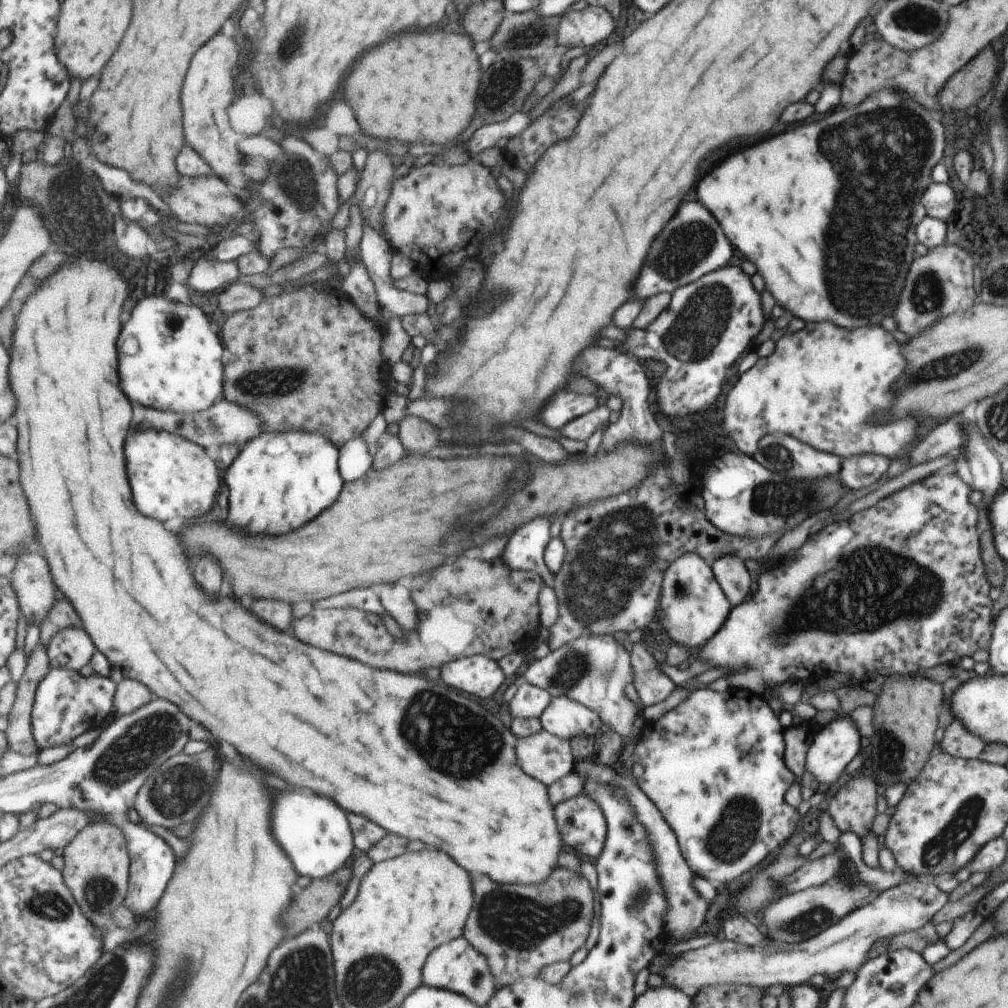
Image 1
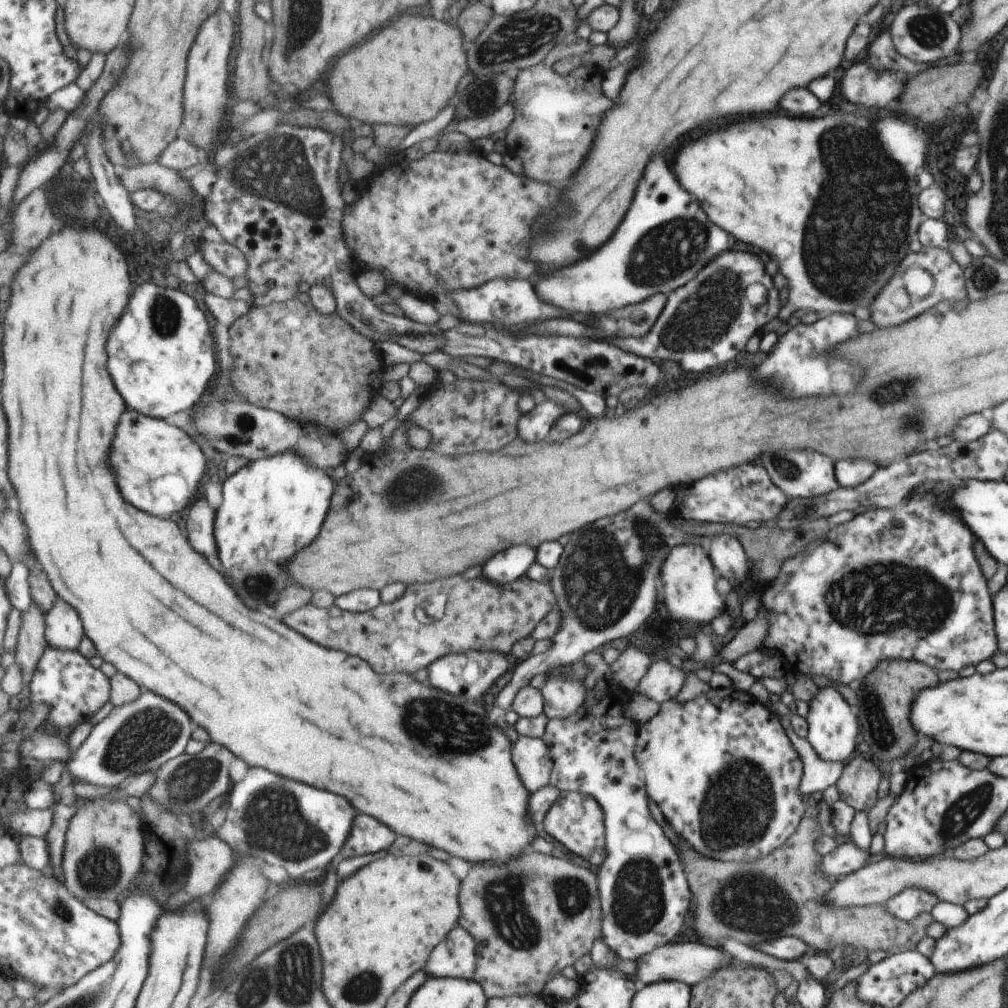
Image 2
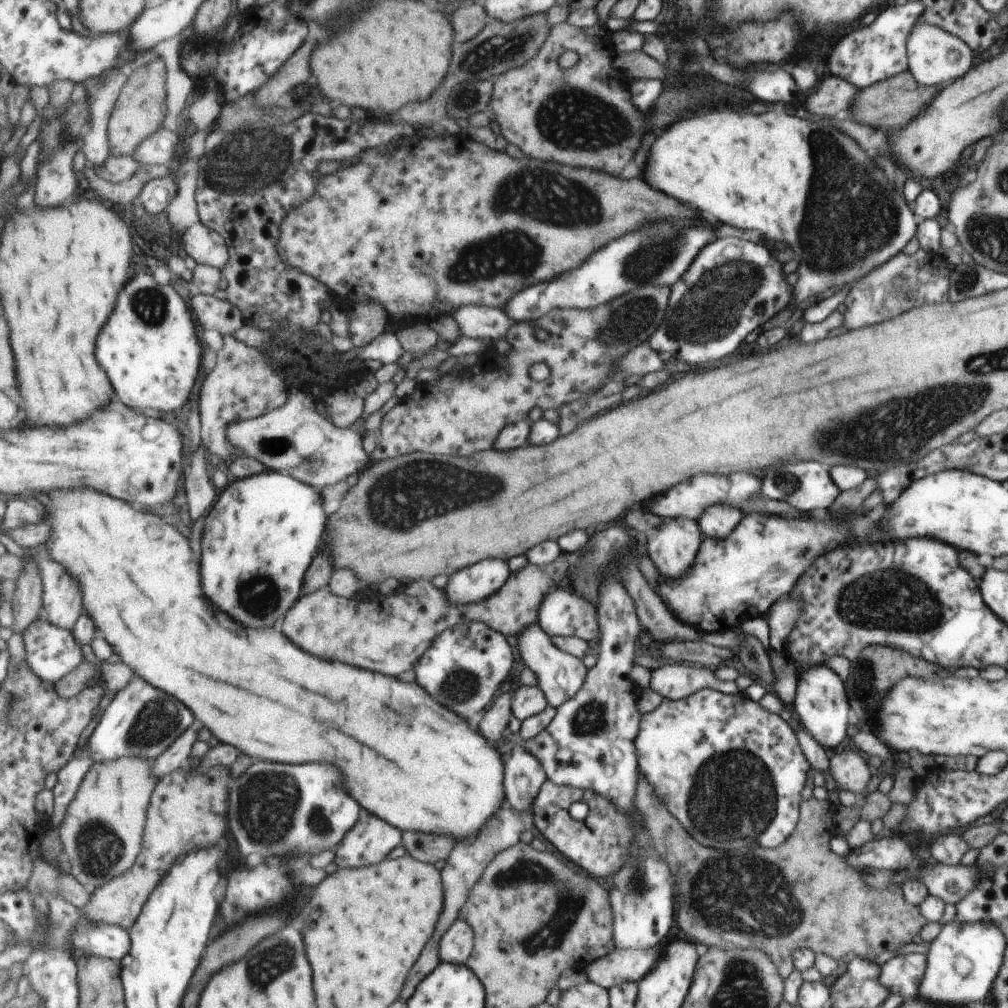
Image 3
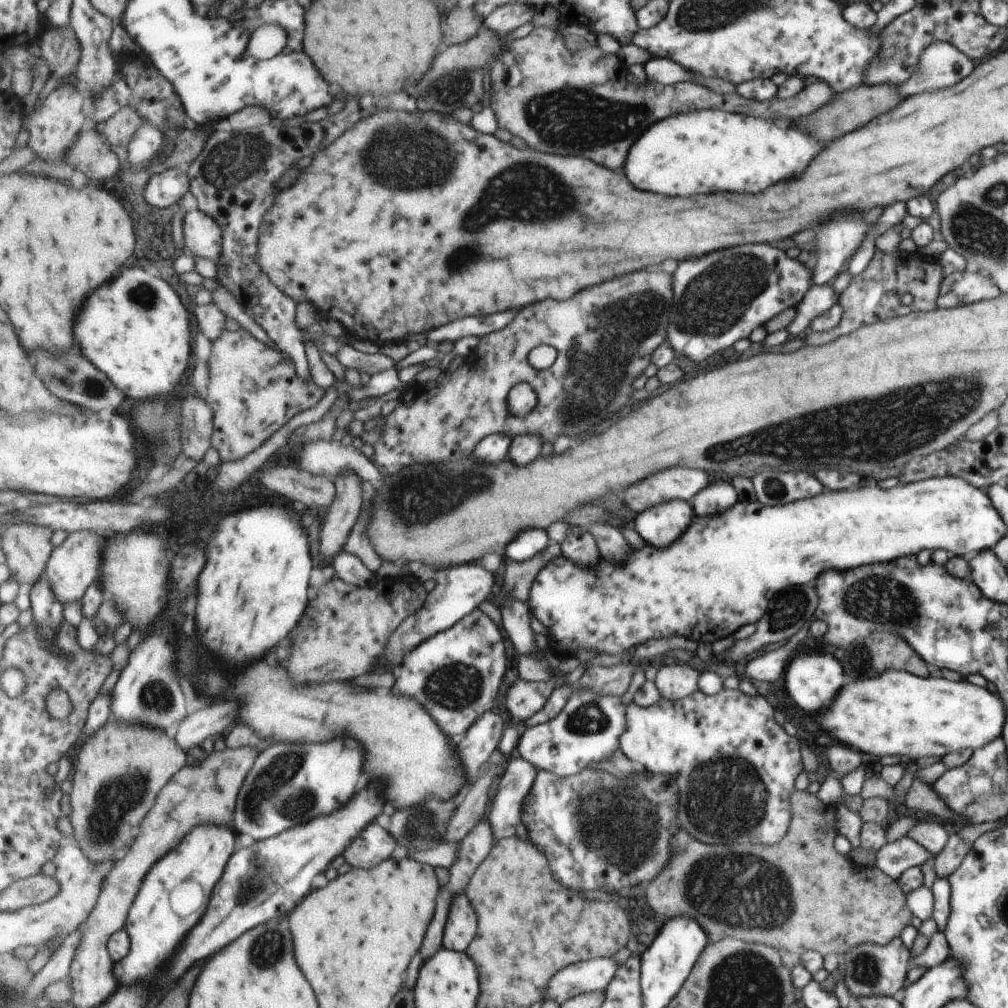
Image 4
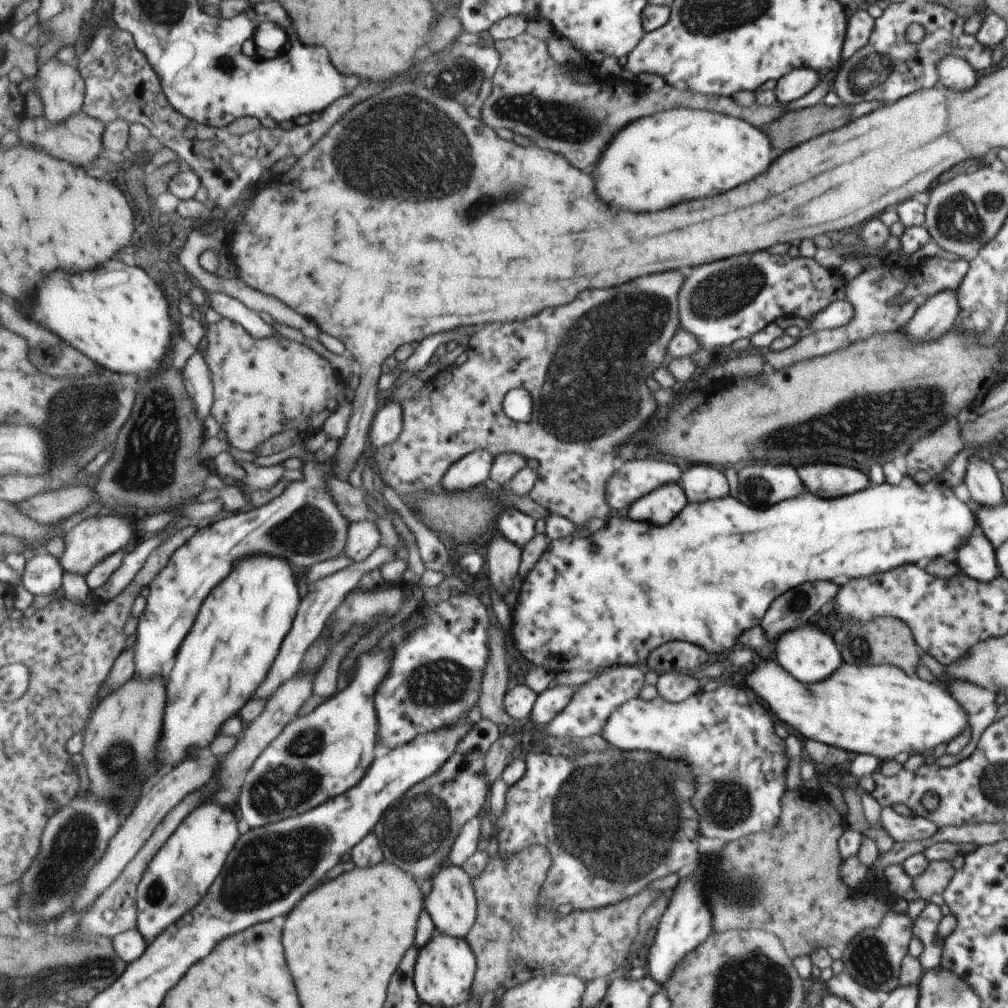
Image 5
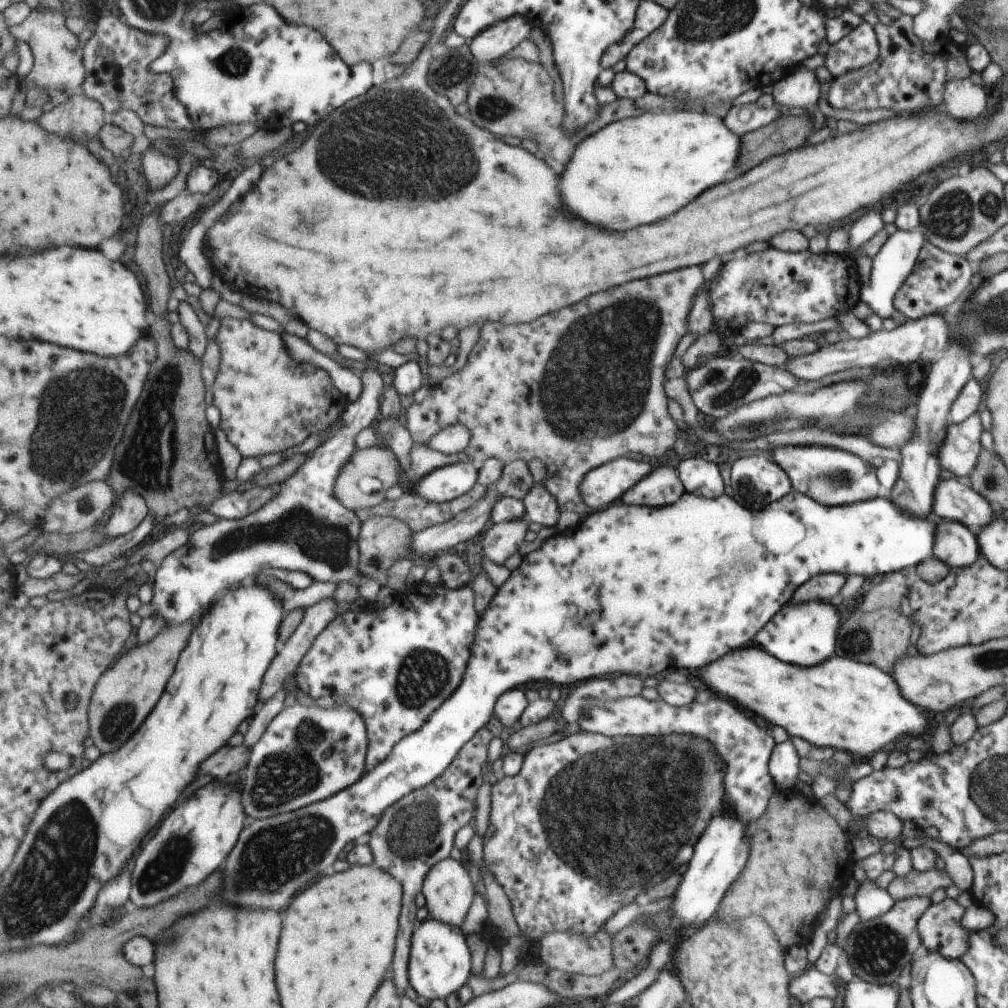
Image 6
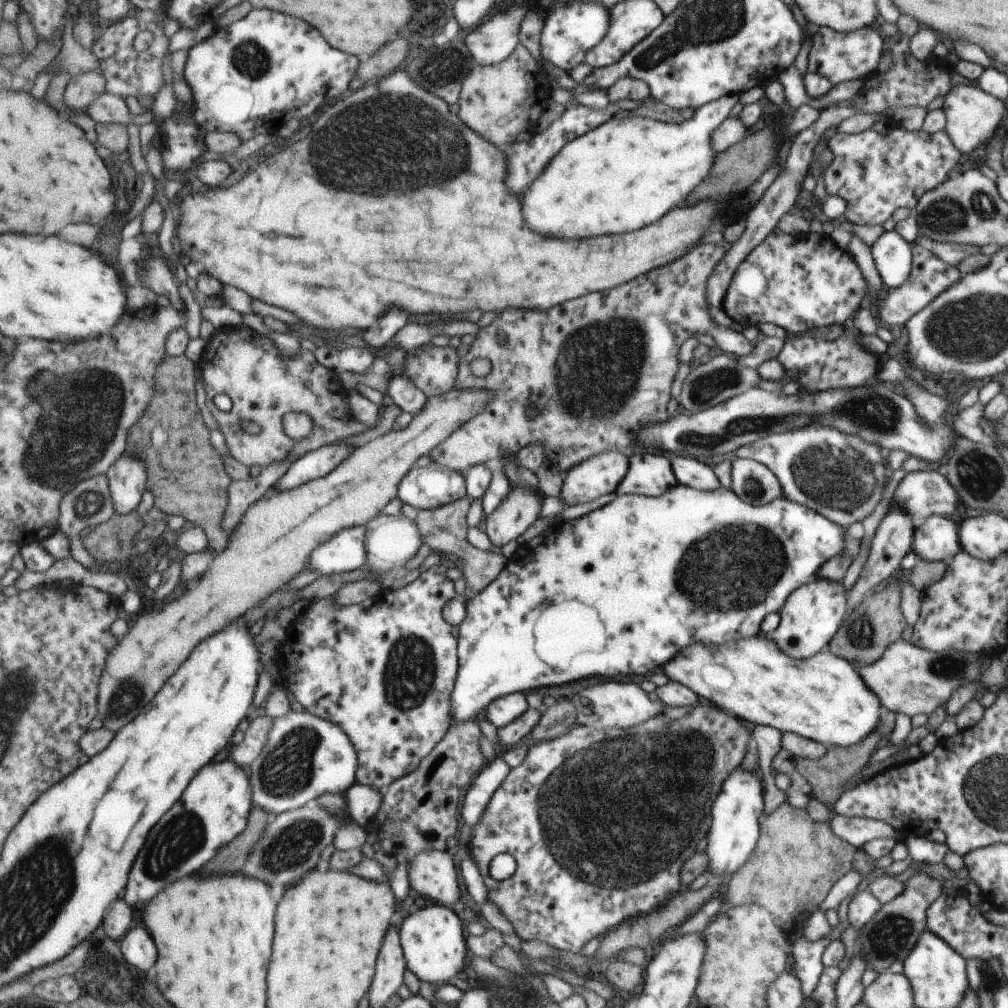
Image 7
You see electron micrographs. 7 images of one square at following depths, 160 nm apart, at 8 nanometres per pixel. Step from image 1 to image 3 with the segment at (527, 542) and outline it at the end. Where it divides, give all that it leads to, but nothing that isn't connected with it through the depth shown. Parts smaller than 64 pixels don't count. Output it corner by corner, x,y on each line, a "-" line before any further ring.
485,560
453,574
445,594
456,607
477,604
495,594
509,580
511,573
507,562

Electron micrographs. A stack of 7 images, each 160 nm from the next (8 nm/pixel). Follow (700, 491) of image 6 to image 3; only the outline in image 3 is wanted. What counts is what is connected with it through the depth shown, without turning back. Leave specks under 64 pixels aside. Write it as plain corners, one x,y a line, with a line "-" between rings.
712,504
705,507
695,521
700,525
703,537
727,536
739,522
741,512
726,504

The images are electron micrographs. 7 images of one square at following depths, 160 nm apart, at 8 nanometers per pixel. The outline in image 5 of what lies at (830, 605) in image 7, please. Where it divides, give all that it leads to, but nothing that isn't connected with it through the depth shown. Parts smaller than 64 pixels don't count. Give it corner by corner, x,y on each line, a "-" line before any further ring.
755,626
753,630
745,630
745,638
741,638
743,646
749,648
773,648
777,662
781,662
781,666
785,666
785,670
789,670
789,674
793,674
793,678
801,678
801,682
817,682
827,678
839,664
839,652
833,644
833,638
825,632
821,632
815,626
800,626
791,630
786,630
781,633
776,641
768,641
766,632
763,632
759,626

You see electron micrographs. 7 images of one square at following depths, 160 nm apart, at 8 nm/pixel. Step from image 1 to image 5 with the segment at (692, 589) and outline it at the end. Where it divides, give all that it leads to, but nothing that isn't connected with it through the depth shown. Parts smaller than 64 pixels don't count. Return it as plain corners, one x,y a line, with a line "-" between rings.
665,484
651,490
629,504
627,516
633,520
645,520
653,524
667,524
688,504
683,488
677,484

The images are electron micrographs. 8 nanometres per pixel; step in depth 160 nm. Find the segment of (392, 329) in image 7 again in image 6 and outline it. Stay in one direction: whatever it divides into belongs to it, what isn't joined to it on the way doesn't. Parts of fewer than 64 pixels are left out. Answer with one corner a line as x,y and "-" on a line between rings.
370,362
360,375
363,390
354,403
344,404
345,426
339,434
310,452
309,460
281,484
280,493
261,510
242,519
220,519
211,526
202,527
190,536
186,545
167,556
157,570
159,576
153,602
142,602
136,612
141,619
163,614
167,620
189,622
223,590
227,592
227,588
241,584
247,576
253,580
255,574
269,574
273,568
305,572
313,582
357,584
366,605
375,605
380,582
364,577
359,568
357,538
363,521
356,511
339,502
334,492
341,469
354,457
355,438
375,422
381,411
385,384
377,363

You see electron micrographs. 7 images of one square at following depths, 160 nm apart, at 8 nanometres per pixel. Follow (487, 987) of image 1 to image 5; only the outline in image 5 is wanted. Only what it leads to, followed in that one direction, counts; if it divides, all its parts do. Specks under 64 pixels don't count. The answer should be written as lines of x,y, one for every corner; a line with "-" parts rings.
447,863
431,878
431,885
432,889
424,903
435,930
466,938
478,917
478,900
472,876
462,866

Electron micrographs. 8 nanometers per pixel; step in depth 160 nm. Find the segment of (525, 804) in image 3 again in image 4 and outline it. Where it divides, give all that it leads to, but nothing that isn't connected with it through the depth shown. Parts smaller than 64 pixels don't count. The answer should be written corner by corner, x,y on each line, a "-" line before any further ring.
522,756
504,766
498,792
488,816
494,840
517,836
517,824
522,823
523,803
531,792
538,768

